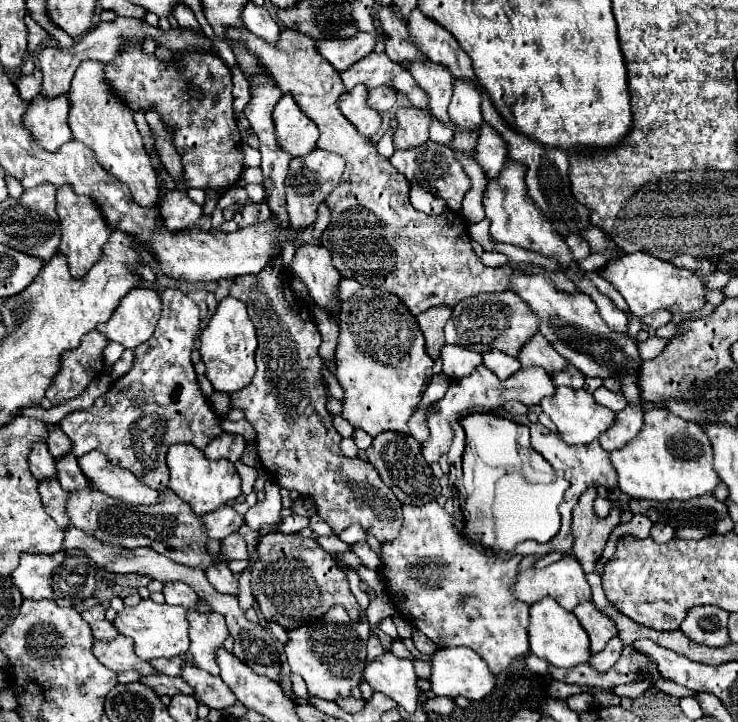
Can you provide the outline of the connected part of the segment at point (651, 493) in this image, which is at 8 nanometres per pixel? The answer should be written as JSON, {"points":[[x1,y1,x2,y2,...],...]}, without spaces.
{"points":[[653,408,645,412,645,424,625,448,611,452,621,492,631,498,645,500,691,500,695,496,711,494,721,482,713,470,713,448,707,440,705,430,699,424,687,422,663,408]]}

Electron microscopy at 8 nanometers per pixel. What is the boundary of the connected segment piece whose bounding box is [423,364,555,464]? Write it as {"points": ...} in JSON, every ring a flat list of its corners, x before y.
{"points":[[479,364,471,372,471,376,461,378,461,380,451,380,451,386,449,386,447,394,427,410,431,436,423,442,423,456,427,458,429,464,433,464,443,454,447,454,449,446,453,442,453,436,455,436,453,428,451,428,451,422,459,422,467,414,491,412,491,410,497,410,499,406,503,406,503,402,509,402,509,400,517,400,525,406,533,406,533,404,539,404,545,396,551,396,551,394,555,394,555,382,545,368,521,368,519,372,509,376,507,380,499,380,485,364]]}

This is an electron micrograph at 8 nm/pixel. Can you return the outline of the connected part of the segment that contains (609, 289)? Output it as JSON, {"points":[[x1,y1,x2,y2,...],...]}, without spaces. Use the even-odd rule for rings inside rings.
{"points":[[595,271,584,272,584,275,590,278,590,280,594,283,594,285,602,294,611,298,617,308,625,313,630,311,627,303,625,302,621,294,609,282,601,278]]}

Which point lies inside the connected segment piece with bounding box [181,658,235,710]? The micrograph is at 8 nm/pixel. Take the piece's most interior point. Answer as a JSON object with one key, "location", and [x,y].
{"location":[210,690]}

